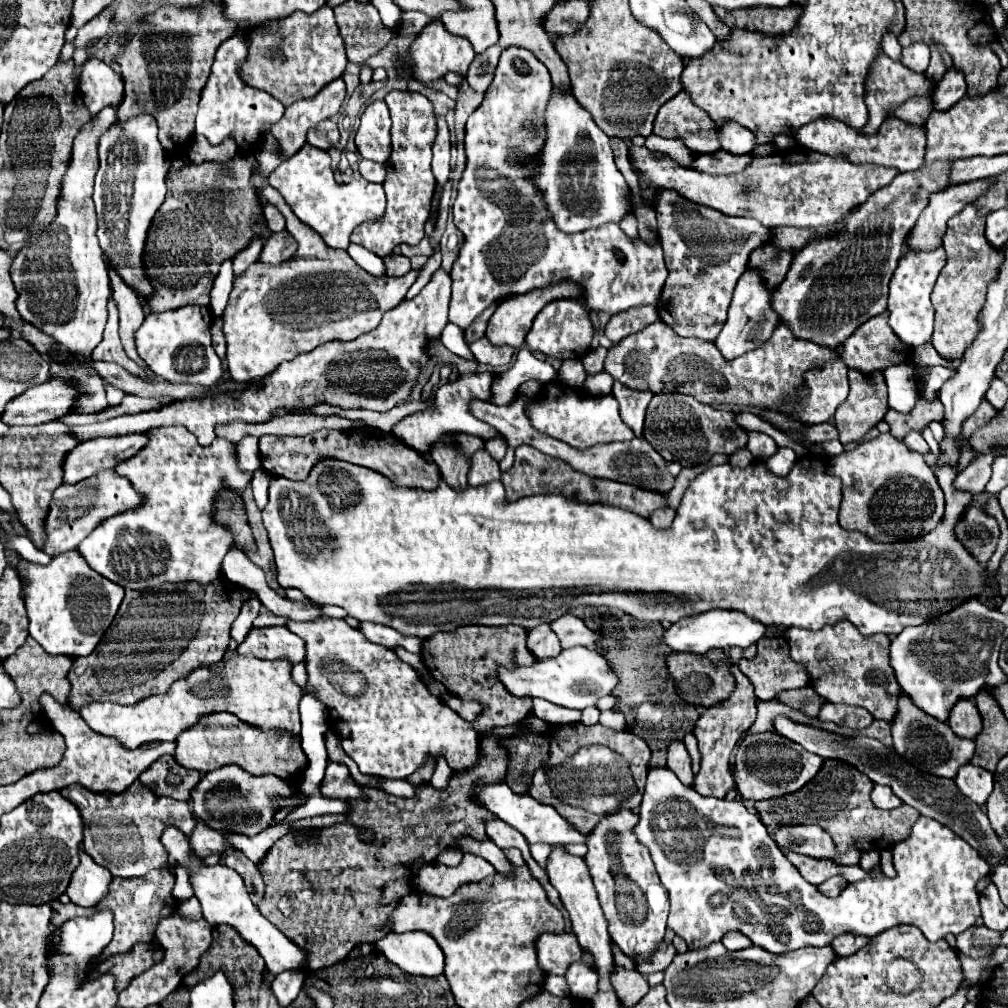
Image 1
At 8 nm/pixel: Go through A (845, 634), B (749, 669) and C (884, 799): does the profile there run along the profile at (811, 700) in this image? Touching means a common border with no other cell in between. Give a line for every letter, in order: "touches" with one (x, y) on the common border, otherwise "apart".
A: touches (817, 693)
B: touches (791, 689)
C: apart

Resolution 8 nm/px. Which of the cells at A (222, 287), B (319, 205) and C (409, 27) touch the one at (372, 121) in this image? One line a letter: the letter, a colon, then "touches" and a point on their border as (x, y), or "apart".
A: apart
B: apart
C: apart

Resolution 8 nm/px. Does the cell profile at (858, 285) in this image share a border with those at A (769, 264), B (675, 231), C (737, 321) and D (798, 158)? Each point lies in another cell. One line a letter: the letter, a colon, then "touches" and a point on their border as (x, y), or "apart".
A: touches (785, 275)
B: touches (824, 238)
C: touches (773, 308)
D: touches (873, 193)

